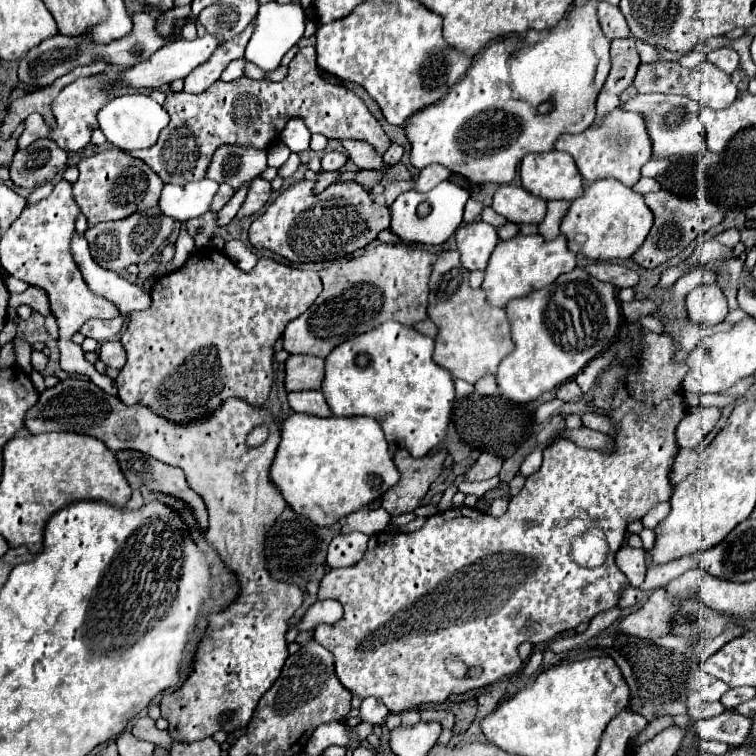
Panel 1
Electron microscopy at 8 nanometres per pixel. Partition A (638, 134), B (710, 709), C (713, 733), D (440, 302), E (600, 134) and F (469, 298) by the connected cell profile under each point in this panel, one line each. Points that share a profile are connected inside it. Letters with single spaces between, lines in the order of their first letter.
A E
B
C
D F

